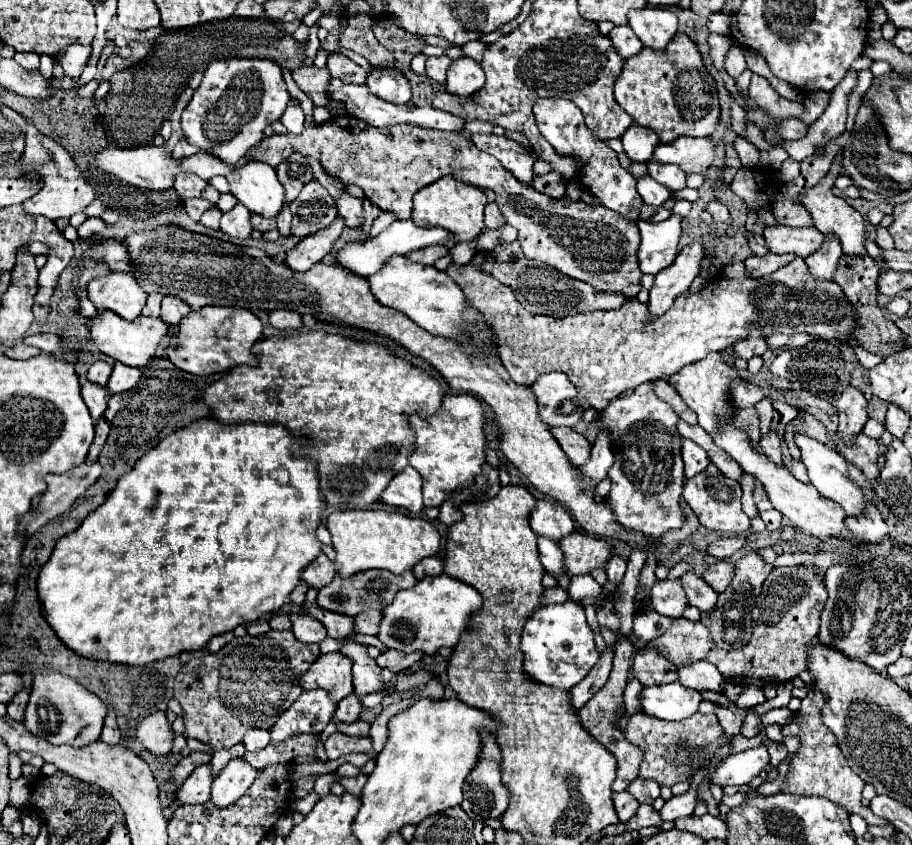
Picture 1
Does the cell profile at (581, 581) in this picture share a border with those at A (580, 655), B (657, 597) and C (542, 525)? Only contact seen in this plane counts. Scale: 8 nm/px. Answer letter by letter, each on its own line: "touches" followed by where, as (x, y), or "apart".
A: touches (577, 602)
B: apart
C: apart

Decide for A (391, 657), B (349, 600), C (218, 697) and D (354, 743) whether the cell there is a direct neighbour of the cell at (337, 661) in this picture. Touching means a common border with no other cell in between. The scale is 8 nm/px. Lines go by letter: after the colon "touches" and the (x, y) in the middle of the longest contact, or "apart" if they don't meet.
A: apart
B: apart
C: touches (305, 671)
D: apart

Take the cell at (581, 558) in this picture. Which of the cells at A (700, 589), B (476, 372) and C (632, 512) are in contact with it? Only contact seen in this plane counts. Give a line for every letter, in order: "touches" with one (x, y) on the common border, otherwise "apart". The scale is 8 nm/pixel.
A: apart
B: touches (595, 535)
C: apart

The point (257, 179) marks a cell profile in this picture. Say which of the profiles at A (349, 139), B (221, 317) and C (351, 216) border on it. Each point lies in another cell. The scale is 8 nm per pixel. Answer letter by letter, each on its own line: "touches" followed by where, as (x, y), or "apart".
A: touches (264, 162)
B: apart
C: apart

